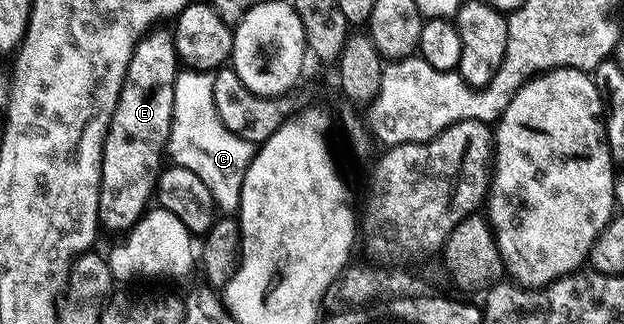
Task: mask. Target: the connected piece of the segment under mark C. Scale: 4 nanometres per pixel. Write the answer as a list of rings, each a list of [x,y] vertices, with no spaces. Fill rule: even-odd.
[[[184,69],[177,74],[172,120],[176,123],[176,131],[170,129],[166,148],[166,151],[176,151],[176,157],[171,162],[174,164],[180,159],[176,166],[198,173],[221,212],[235,212],[240,205],[246,169],[252,164],[254,144],[230,133],[230,129],[222,125],[214,105],[214,85],[209,72]]]

